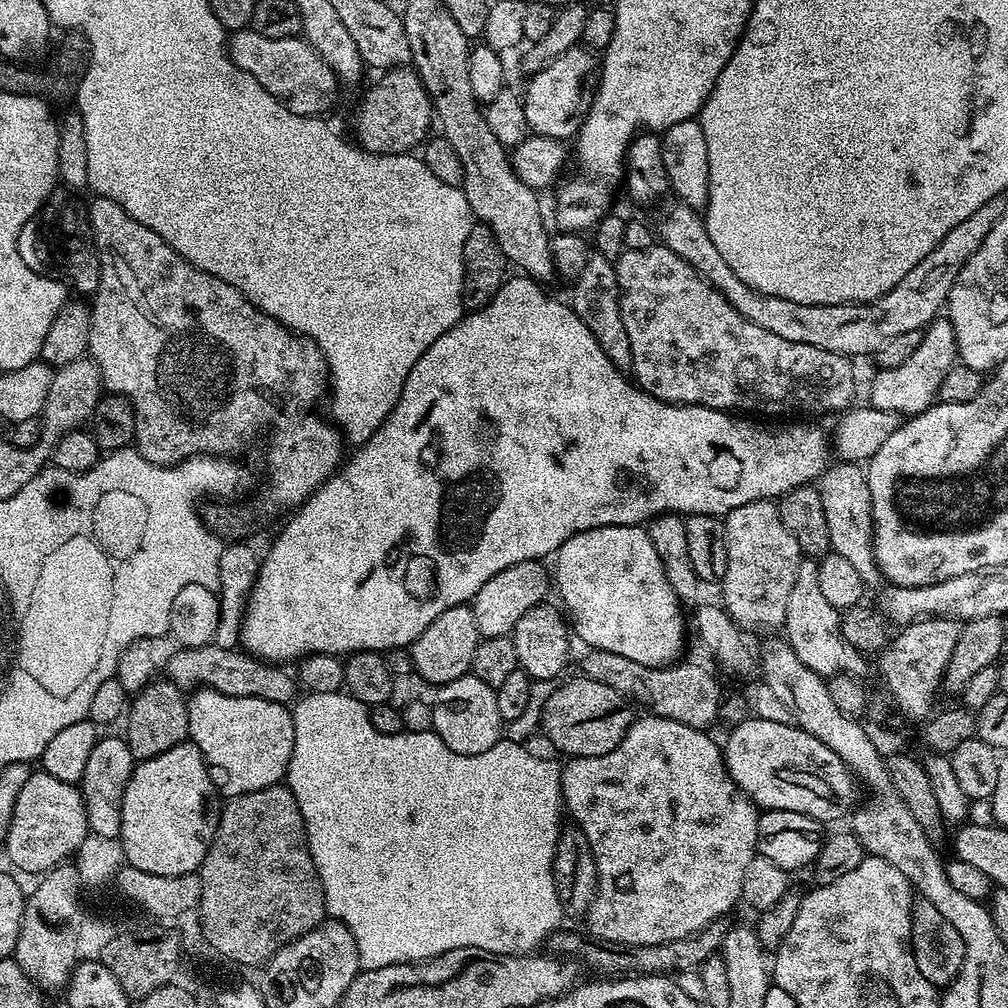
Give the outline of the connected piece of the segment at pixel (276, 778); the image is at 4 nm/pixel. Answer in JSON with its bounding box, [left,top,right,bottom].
[187,687,294,797]

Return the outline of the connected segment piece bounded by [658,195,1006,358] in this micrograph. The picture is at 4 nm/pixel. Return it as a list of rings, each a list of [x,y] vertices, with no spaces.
[[[1003,195],[990,198],[970,218],[962,218],[934,250],[898,286],[894,286],[886,294],[876,300],[866,300],[863,304],[803,304],[790,302],[790,298],[778,298],[774,294],[762,294],[754,290],[726,263],[726,258],[718,254],[718,246],[710,242],[710,234],[704,225],[703,215],[688,204],[673,202],[660,216],[658,223],[659,243],[666,245],[682,262],[692,267],[703,280],[707,280],[754,326],[762,326],[762,330],[770,330],[770,334],[778,334],[778,338],[786,338],[789,342],[802,342],[810,346],[818,346],[822,350],[830,350],[834,354],[842,354],[849,358],[856,356],[871,357],[890,338],[897,334],[906,334],[909,330],[923,330],[941,315],[948,303],[948,295],[958,282],[958,274],[962,274],[962,266],[970,262],[972,255],[986,242],[986,234],[994,230],[994,222],[1002,218],[1002,210],[1006,206]]]

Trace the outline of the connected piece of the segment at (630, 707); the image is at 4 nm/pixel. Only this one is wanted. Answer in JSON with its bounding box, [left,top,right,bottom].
[540,674,634,758]

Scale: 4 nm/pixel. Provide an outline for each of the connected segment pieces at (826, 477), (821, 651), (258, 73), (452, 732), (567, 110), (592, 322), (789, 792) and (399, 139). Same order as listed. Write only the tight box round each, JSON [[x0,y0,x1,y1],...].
[[818,462,882,586],[782,559,867,678],[227,26,342,116],[430,674,504,754],[522,46,598,142],[570,254,631,369],[723,718,858,822],[355,67,434,156]]

